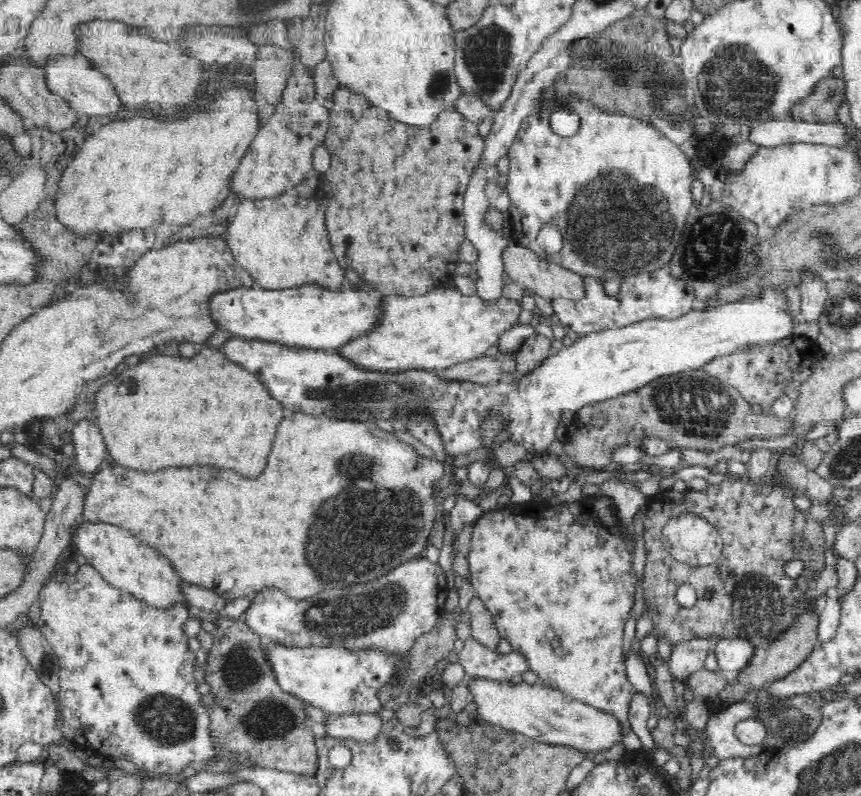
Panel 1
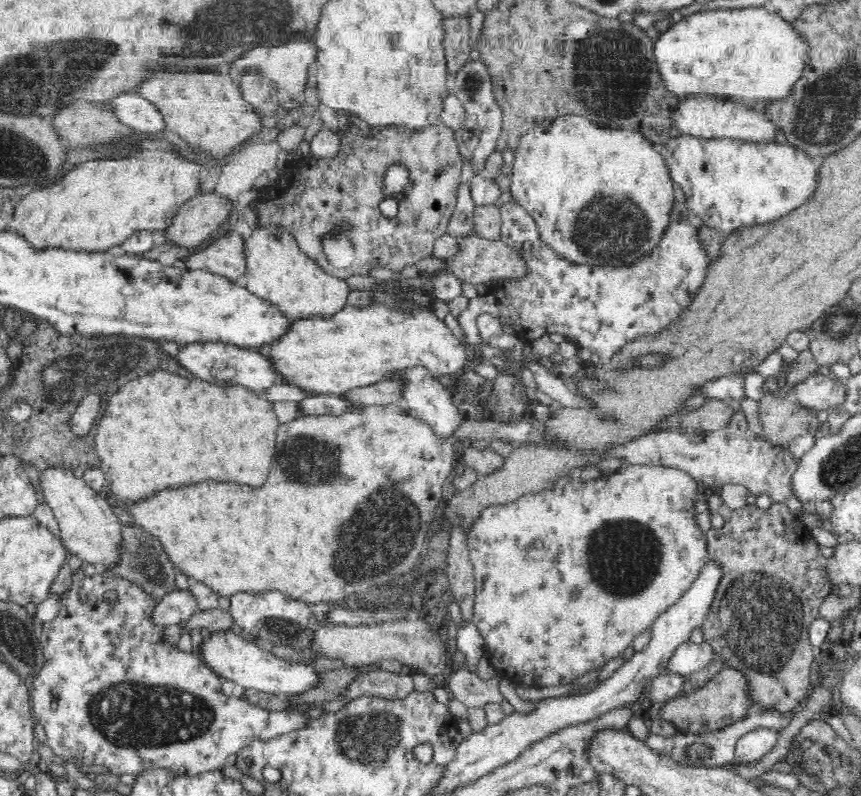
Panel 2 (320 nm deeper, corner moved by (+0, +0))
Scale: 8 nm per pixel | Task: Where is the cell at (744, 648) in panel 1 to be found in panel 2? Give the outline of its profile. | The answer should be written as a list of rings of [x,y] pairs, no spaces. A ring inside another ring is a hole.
[[[688,640],[676,648],[674,656],[668,660],[670,664],[666,666],[665,670],[674,671],[678,675],[690,676],[691,673],[708,666],[717,657],[712,645],[706,641],[695,644]]]

